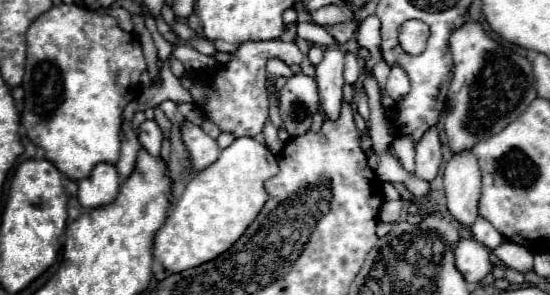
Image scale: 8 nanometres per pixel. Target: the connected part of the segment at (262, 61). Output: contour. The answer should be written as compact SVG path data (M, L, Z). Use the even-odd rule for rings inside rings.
M279 39L271 41L247 41L237 49L233 59L217 69L207 85L199 81L193 85L191 95L197 103L205 105L207 117L219 125L221 131L229 131L235 137L253 137L263 131L265 121L269 119L269 105L267 105L267 73L265 73L267 59L278 58L287 65L300 65L303 53L295 43L285 43Z

